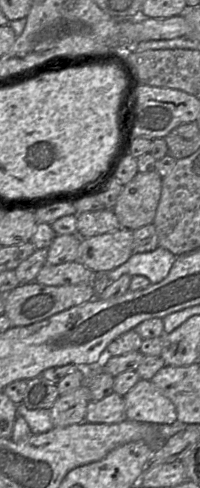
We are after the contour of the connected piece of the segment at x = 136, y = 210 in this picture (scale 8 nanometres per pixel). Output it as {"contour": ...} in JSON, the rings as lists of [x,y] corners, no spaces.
{"contour":[[[138,171],[135,177],[128,184],[124,185],[112,209],[121,227],[134,231],[153,223],[161,197],[162,179],[156,171]]]}

